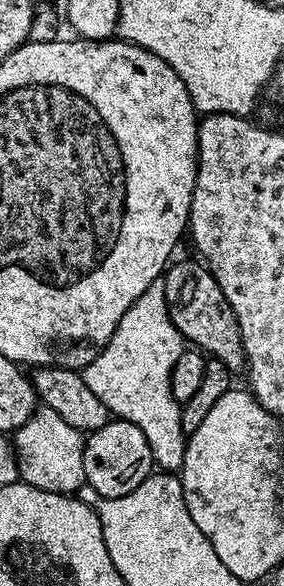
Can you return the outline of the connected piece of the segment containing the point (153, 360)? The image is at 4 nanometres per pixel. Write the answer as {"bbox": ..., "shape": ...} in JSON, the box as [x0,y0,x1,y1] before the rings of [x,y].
{"bbox":[81,282,188,473],"shape":[[[156,282],[132,302],[132,306],[120,318],[112,338],[103,346],[102,351],[94,357],[94,361],[81,369],[84,382],[104,406],[108,406],[111,417],[127,420],[140,426],[144,438],[148,438],[148,446],[152,450],[155,465],[166,472],[181,473],[184,462],[184,450],[188,434],[182,425],[182,404],[173,396],[170,379],[177,359],[184,351],[182,335],[176,330],[172,318],[166,313],[166,285]]]}

